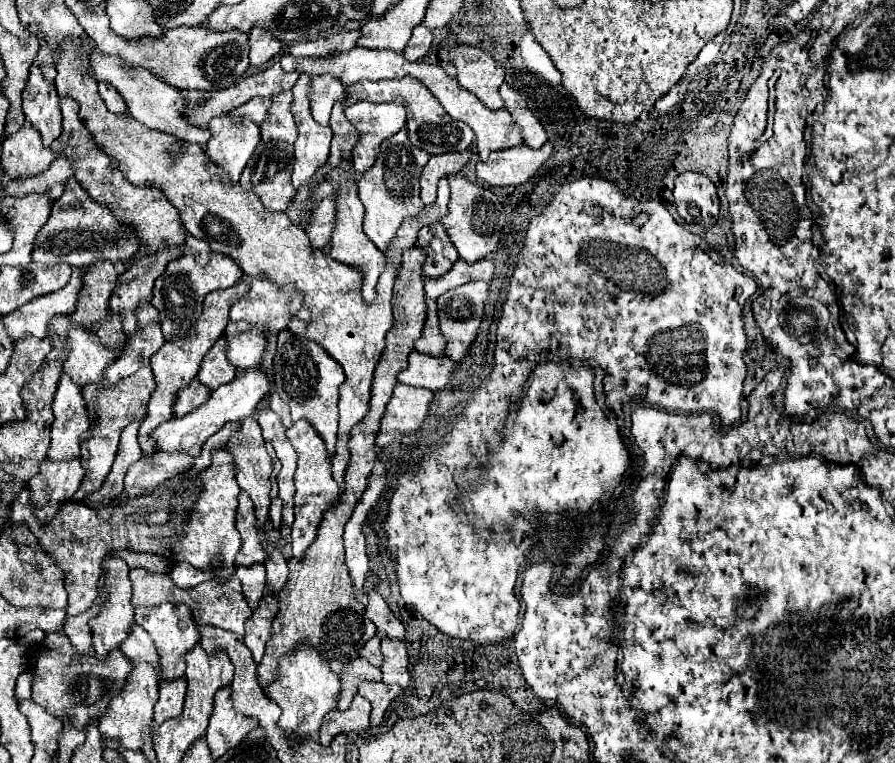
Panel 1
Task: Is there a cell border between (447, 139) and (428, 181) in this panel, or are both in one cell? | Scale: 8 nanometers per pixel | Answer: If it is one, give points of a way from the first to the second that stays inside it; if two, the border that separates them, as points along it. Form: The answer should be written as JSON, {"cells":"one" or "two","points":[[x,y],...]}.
{"cells":"two","points":[[432,155],[443,155],[444,153],[464,152],[469,150]]}

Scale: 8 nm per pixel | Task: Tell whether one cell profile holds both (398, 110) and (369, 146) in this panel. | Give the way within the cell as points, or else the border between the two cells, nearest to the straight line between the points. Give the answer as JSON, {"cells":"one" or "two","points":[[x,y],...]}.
{"cells":"one","points":[[371,143]]}

